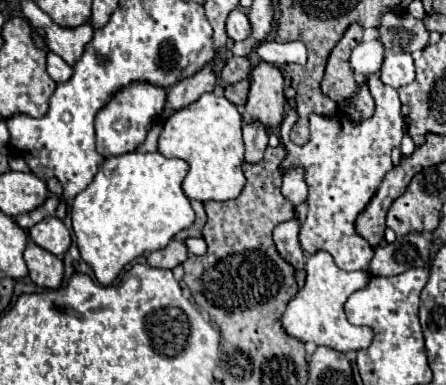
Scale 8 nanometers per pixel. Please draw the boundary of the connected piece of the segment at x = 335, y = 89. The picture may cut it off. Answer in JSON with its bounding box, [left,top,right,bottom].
[320,23,362,103]

